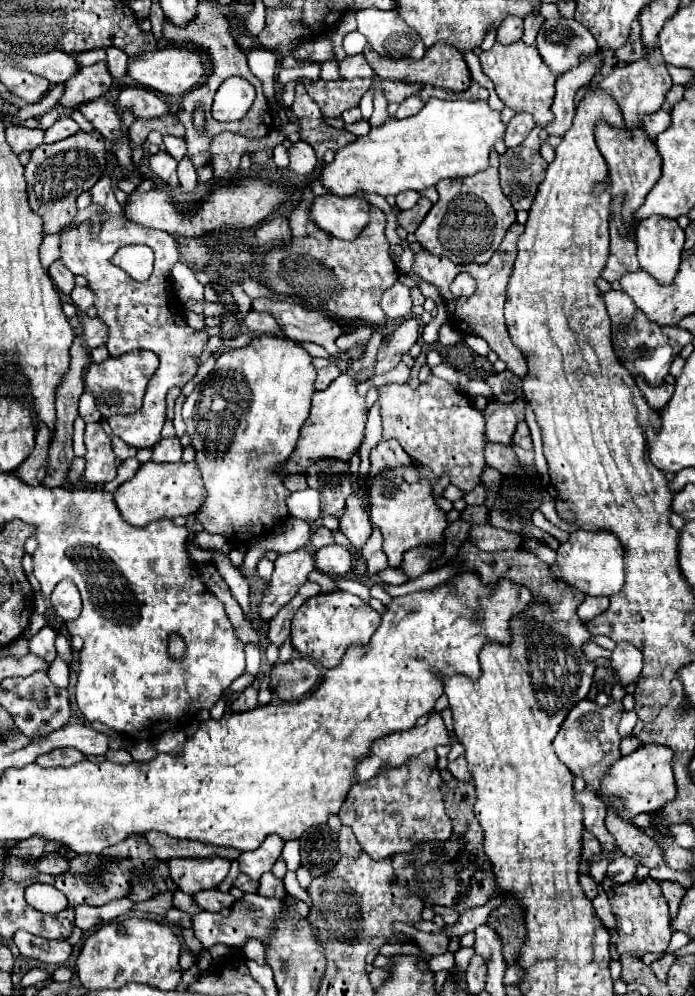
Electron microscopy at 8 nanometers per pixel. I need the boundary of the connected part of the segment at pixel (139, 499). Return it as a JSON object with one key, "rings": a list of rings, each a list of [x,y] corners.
{"rings":[[[153,460],[141,464],[137,474],[131,480],[123,482],[113,494],[121,518],[131,526],[147,526],[153,520],[175,518],[179,514],[181,516],[195,514],[199,510],[199,504],[203,502],[203,496],[205,496],[205,488],[199,470],[195,468],[195,462],[157,464]]]}

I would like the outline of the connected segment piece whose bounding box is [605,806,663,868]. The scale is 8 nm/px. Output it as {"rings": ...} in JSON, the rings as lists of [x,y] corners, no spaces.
{"rings":[[[607,806],[605,824],[609,832],[615,836],[617,848],[627,856],[641,856],[641,864],[655,868],[663,862],[663,848],[659,846],[657,838],[651,836],[647,830],[637,828],[631,820],[625,820],[615,806]]]}

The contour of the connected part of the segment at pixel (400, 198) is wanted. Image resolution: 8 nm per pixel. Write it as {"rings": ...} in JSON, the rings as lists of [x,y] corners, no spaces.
{"rings":[[[407,190],[407,192],[401,192],[401,194],[397,194],[395,198],[397,198],[397,206],[401,208],[401,210],[407,210],[407,208],[411,208],[413,204],[417,204],[417,200],[419,200],[419,192],[411,192],[411,190]]]}

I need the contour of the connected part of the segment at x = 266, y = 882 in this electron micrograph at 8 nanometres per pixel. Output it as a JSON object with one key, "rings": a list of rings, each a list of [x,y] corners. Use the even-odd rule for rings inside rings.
{"rings":[[[267,872],[259,880],[259,892],[257,894],[261,894],[261,896],[273,896],[273,898],[283,898],[285,896],[283,880],[279,880],[273,872]]]}

